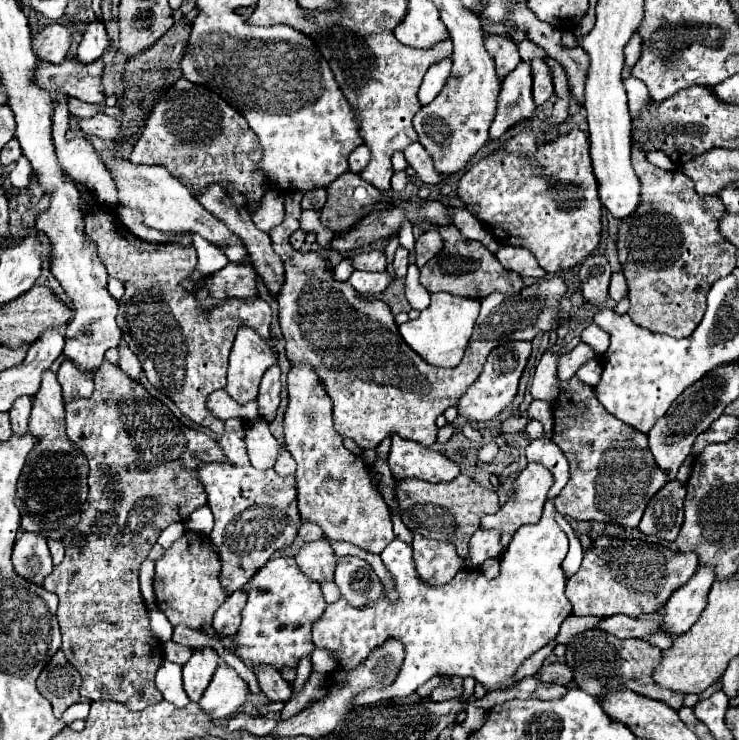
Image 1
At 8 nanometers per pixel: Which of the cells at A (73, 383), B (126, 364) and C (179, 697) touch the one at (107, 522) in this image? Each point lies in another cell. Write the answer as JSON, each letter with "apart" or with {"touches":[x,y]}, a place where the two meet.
{"A":{"touches":[87,396]},"B":{"touches":[127,375]},"C":{"touches":[154,681]}}

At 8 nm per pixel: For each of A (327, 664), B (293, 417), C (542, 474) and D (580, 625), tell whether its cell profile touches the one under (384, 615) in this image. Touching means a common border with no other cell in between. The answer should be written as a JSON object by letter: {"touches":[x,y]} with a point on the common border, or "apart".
{"A":{"touches":[331,655]},"B":{"touches":[387,546]},"C":{"touches":[527,524]},"D":{"touches":[561,624]}}

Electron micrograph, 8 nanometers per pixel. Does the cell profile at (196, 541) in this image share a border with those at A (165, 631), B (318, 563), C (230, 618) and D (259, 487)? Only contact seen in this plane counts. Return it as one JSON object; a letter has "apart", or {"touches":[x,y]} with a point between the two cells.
{"A":{"touches":[165,616]},"B":"apart","C":{"touches":[217,609]},"D":{"touches":[219,572]}}

